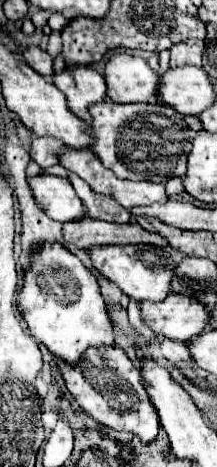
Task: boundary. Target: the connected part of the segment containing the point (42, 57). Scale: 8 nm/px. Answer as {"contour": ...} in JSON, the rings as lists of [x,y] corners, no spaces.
{"contour":[[[27,47],[23,51],[23,57],[25,57],[27,65],[33,67],[37,73],[41,73],[45,77],[51,77],[51,73],[53,73],[53,59],[51,59],[51,55],[47,51],[43,51],[39,47]]]}

